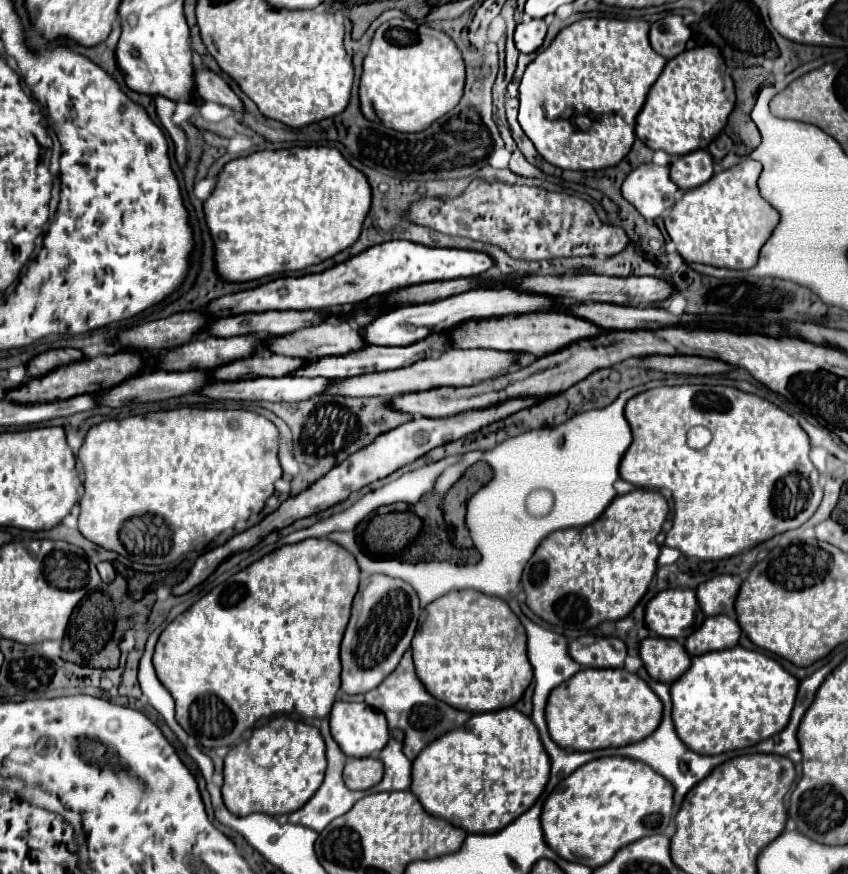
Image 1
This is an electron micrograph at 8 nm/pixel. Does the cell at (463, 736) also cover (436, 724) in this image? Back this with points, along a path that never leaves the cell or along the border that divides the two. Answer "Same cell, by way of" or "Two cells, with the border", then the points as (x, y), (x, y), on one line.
Two cells, with the border (412, 761), (431, 742), (440, 738), (443, 734), (455, 730), (458, 726), (466, 724), (472, 714)

